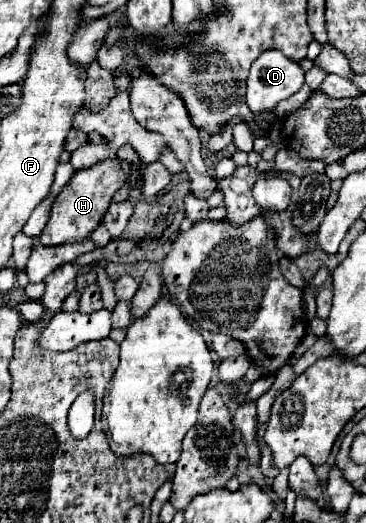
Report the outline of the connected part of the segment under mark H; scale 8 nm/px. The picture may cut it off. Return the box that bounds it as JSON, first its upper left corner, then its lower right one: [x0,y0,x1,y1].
[39,160,127,246]

